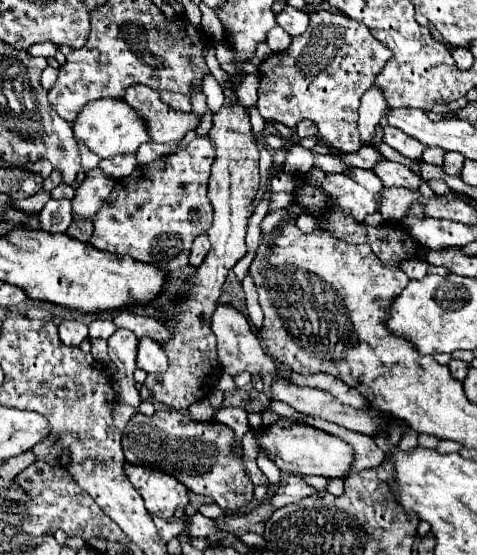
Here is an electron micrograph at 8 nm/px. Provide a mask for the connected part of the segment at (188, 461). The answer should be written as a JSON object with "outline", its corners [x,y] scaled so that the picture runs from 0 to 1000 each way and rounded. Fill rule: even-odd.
{"outline":[[[363,735],[321,750],[287,742],[258,775],[258,814],[270,836],[358,854],[400,886],[438,894],[468,919],[505,923],[530,905],[535,876],[505,832],[509,811],[488,786],[488,775],[455,757],[405,760],[388,742]],[[296,753],[304,753],[304,760]]]}

